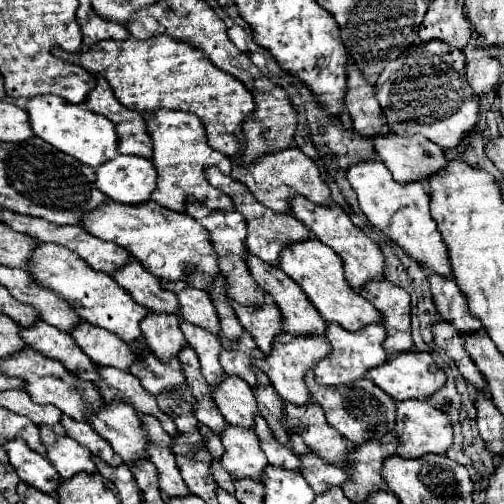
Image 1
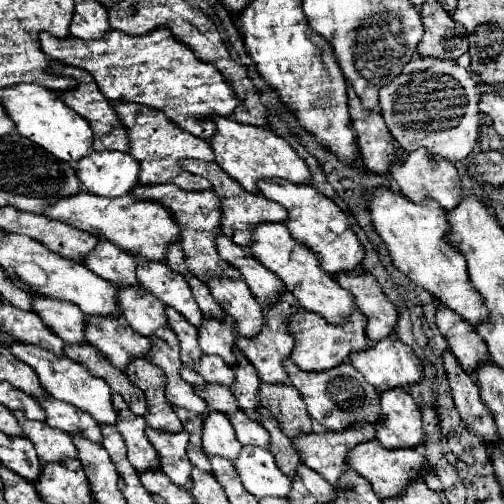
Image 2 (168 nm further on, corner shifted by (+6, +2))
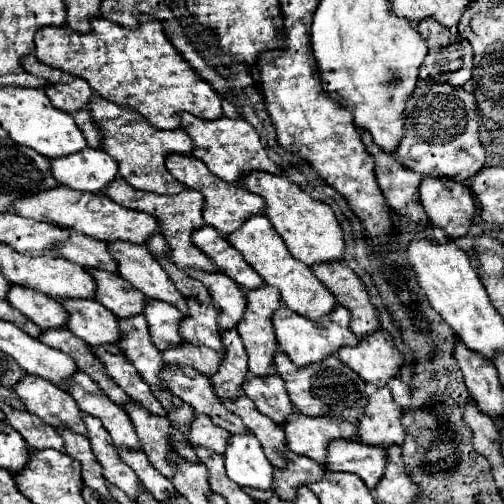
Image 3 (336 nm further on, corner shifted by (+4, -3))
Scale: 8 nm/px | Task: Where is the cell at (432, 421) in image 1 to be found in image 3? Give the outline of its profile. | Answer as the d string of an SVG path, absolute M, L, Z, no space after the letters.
M380 388L370 396L366 416L358 420L358 430L362 444L384 448L404 444L406 430L402 426L402 408L394 402L388 388Z

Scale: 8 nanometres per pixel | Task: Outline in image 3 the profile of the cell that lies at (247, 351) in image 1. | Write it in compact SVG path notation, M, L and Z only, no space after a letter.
M192 298L188 300L190 312L184 316L184 326L182 326L182 338L190 344L198 346L208 346L216 352L224 354L224 344L220 336L220 326L218 326L218 308L216 306L200 306Z

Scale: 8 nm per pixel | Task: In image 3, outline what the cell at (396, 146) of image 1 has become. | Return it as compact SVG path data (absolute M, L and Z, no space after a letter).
M424 176L420 182L420 204L430 222L444 228L450 238L464 236L476 212L468 188L448 176Z

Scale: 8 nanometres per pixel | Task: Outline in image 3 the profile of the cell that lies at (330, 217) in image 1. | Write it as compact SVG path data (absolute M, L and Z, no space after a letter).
M250 172L250 176L246 176L246 190L266 200L266 216L276 232L280 232L288 246L288 252L296 260L312 266L316 262L332 262L344 258L344 232L328 204L310 198L286 176L266 176L266 172Z

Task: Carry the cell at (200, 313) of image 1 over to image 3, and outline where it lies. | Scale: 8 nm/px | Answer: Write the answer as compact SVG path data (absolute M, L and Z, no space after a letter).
M110 244L110 254L118 260L118 274L134 288L152 300L174 304L182 314L188 312L188 298L174 288L174 282L166 276L148 248L134 248L134 244Z

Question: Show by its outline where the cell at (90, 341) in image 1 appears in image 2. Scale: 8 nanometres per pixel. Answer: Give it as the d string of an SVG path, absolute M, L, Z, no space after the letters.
M36 295L32 299L32 311L40 315L46 327L52 329L52 333L56 333L62 341L66 343L84 341L86 323L84 323L82 311L76 305Z

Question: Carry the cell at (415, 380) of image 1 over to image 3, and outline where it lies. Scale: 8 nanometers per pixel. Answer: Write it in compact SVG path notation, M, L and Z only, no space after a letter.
M384 330L364 336L354 348L340 348L338 358L350 366L362 380L382 388L398 376L404 356L396 348L392 336Z

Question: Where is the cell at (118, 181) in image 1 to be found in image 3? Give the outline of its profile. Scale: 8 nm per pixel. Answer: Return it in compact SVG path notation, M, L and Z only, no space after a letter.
M94 148L64 156L62 160L52 160L52 168L62 186L80 192L106 190L118 178L118 162L108 152Z

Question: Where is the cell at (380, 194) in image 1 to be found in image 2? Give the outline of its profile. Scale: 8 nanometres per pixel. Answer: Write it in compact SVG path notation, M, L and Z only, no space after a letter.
M376 189L370 201L370 215L374 219L374 229L382 237L392 257L396 269L400 269L408 279L428 291L434 299L438 299L444 307L456 311L464 321L468 321L474 329L488 321L488 309L478 291L474 291L464 255L450 245L448 241L448 219L446 213L434 201L412 203L400 193L390 189Z

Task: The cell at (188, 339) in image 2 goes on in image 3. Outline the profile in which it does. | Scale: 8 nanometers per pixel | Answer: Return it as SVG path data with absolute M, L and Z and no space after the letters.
M150 300L146 306L146 320L150 324L150 332L154 336L154 344L158 344L158 350L168 350L168 348L178 348L182 346L182 336L180 336L180 326L182 326L182 312L174 308L172 304Z

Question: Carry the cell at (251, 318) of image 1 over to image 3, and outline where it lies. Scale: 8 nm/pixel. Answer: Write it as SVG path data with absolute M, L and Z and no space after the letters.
M190 270L186 274L200 280L208 288L214 304L220 310L220 318L218 318L220 328L222 330L236 328L236 324L240 322L240 318L246 312L246 296L244 296L242 288L232 278L228 278L224 272Z

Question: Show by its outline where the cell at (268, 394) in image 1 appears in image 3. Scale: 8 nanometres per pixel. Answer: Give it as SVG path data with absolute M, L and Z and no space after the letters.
M236 330L222 332L224 342L224 362L218 370L218 376L212 376L214 390L222 400L236 400L242 396L242 384L248 378L248 356L244 350L244 344Z

